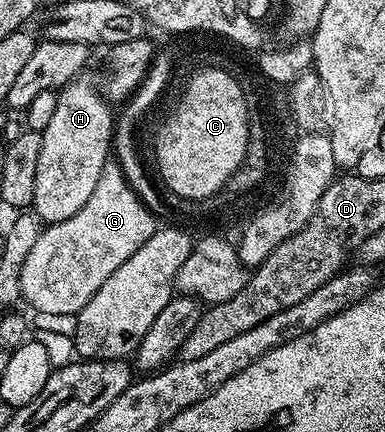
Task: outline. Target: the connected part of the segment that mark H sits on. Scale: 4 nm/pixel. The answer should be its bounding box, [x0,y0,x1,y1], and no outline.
[32,81,115,224]

